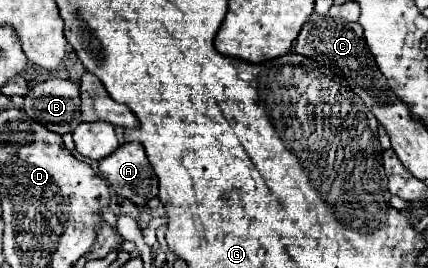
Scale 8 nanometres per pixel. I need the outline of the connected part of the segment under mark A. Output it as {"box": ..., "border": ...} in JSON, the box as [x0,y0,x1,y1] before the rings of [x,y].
{"box":[99,142,159,206],"border":[[[127,142],[111,156],[99,160],[99,170],[111,188],[135,206],[145,206],[157,196],[159,180],[139,142]]]}

